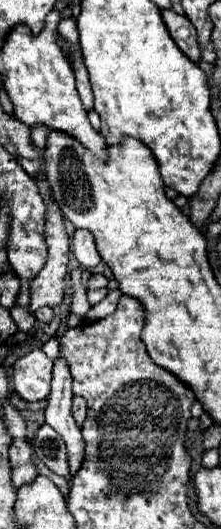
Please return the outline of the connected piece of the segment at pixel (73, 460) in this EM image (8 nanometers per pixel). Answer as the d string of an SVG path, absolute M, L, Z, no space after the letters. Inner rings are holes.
M59 357L53 365L53 381L51 393L47 397L49 405L45 409L45 423L51 425L65 441L67 455L69 455L69 473L75 475L85 457L85 441L81 429L75 425L71 415L71 377L67 363Z

